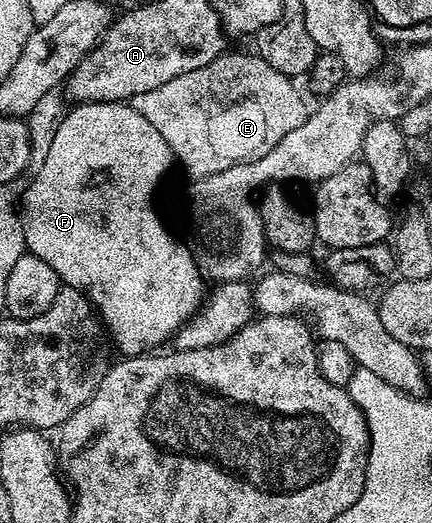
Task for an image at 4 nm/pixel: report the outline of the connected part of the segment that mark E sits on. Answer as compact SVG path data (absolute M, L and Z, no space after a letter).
M255 53L236 54L233 56L232 62L224 61L211 62L206 64L206 68L194 68L194 72L186 72L182 76L170 80L170 84L162 84L162 88L154 88L154 92L142 92L130 100L131 106L142 116L146 116L146 120L150 120L150 124L154 124L154 128L158 128L158 133L162 135L162 140L166 140L166 144L172 149L173 159L179 165L181 162L192 173L191 177L193 179L205 178L214 172L226 172L226 168L237 166L240 162L253 162L256 158L266 156L266 152L270 152L270 148L274 148L274 144L278 144L278 140L282 140L282 136L294 132L294 128L298 128L306 117L304 102L300 99L299 92L296 91L297 83L282 72L274 72L274 68L270 68L270 64L263 62Z

